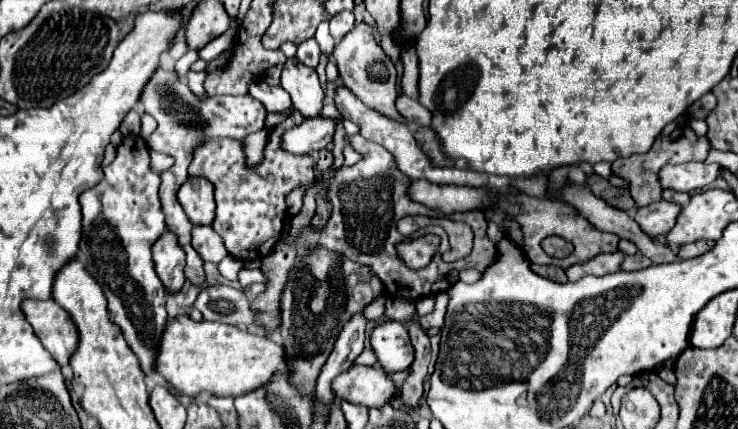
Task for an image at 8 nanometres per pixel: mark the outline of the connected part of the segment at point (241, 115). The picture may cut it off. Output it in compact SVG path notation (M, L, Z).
M157 67L153 77L145 83L141 95L139 95L139 105L143 105L143 111L149 113L157 121L155 133L149 137L149 147L161 153L169 153L175 157L175 163L161 173L161 205L165 213L165 223L167 229L179 235L179 243L183 245L187 253L187 265L185 265L185 277L191 283L203 283L205 281L205 271L203 271L203 261L199 259L197 251L193 251L189 243L189 231L193 229L191 221L187 219L183 207L177 201L177 191L179 187L187 181L187 167L193 159L193 151L197 145L201 145L205 139L211 137L231 137L231 139L245 139L249 133L255 133L263 129L265 121L265 107L257 99L249 95L239 95L239 97L229 97L229 95L217 95L217 97L205 97L199 99L197 95L191 93L187 83L179 79L175 71L165 71Z

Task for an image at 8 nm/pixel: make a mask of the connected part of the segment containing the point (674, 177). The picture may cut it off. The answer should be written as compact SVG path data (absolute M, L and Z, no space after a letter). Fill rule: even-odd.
M683 163L683 165L665 165L661 169L663 189L673 191L695 191L711 185L719 177L719 165L715 163Z

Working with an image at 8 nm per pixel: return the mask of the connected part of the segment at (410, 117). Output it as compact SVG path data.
M399 95L395 99L395 107L399 111L399 115L411 123L411 127L429 127L429 113L421 107L421 103L417 103L417 99L409 99L405 95Z

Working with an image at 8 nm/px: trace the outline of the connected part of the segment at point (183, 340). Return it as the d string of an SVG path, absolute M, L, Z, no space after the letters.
M177 315L167 321L159 349L157 349L157 361L155 361L155 371L165 377L165 381L177 389L183 395L197 397L201 393L209 393L215 397L237 397L243 395L245 391L253 391L261 387L261 383L269 381L269 375L285 373L281 371L281 345L263 337L263 335L253 335L247 329L239 327L229 327L225 323L213 323L213 321L193 321L187 315Z

